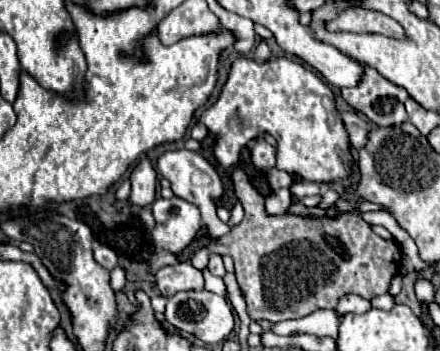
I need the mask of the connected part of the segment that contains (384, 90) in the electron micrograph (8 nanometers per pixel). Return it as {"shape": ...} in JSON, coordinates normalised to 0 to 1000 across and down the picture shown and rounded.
{"shape":[[[845,191],[827,197],[823,231],[809,248],[777,254],[777,276],[859,362],[914,356],[927,345],[927,322],[918,311],[918,288],[927,282],[923,254],[886,236]]]}

